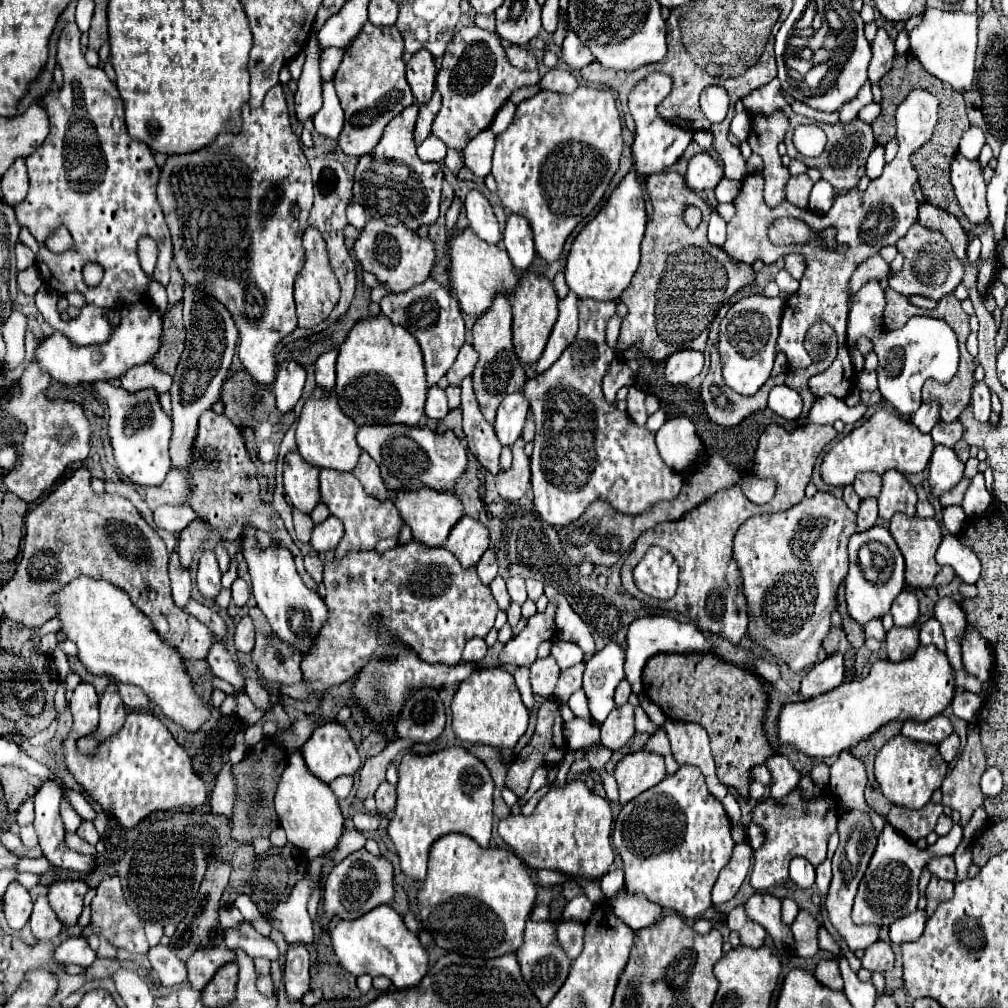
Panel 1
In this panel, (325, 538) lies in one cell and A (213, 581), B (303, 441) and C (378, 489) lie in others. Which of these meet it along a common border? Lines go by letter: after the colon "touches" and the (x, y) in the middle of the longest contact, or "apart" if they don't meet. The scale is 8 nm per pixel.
A: apart
B: apart
C: apart

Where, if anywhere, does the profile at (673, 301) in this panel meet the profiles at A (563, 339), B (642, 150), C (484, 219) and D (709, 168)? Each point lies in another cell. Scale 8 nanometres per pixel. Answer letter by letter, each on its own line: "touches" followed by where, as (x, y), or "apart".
A: apart
B: touches (656, 174)
C: apart
D: touches (687, 185)

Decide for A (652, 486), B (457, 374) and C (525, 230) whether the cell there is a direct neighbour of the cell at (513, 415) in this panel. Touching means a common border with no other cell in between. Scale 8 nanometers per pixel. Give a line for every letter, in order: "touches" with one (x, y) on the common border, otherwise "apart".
A: touches (527, 402)
B: apart
C: apart

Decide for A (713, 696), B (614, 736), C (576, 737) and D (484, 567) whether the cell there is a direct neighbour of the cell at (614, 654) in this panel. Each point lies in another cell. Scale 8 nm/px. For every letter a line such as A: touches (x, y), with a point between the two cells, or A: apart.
A: apart
B: touches (607, 715)
C: touches (595, 721)
D: apart

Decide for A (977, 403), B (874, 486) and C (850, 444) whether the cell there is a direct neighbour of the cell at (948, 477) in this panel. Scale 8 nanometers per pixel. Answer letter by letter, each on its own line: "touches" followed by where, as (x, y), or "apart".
A: apart
B: apart
C: touches (931, 454)

